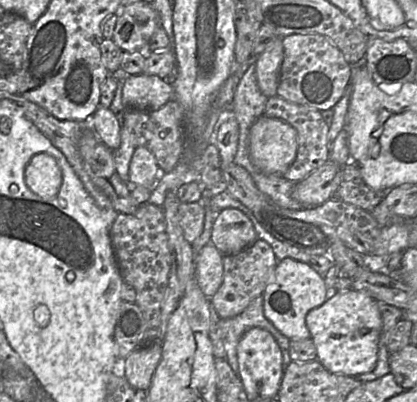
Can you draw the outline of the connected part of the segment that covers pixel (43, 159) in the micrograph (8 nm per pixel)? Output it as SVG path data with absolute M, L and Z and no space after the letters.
M46 153L35 154L24 171L28 188L40 197L52 197L58 192L62 175L55 159Z

